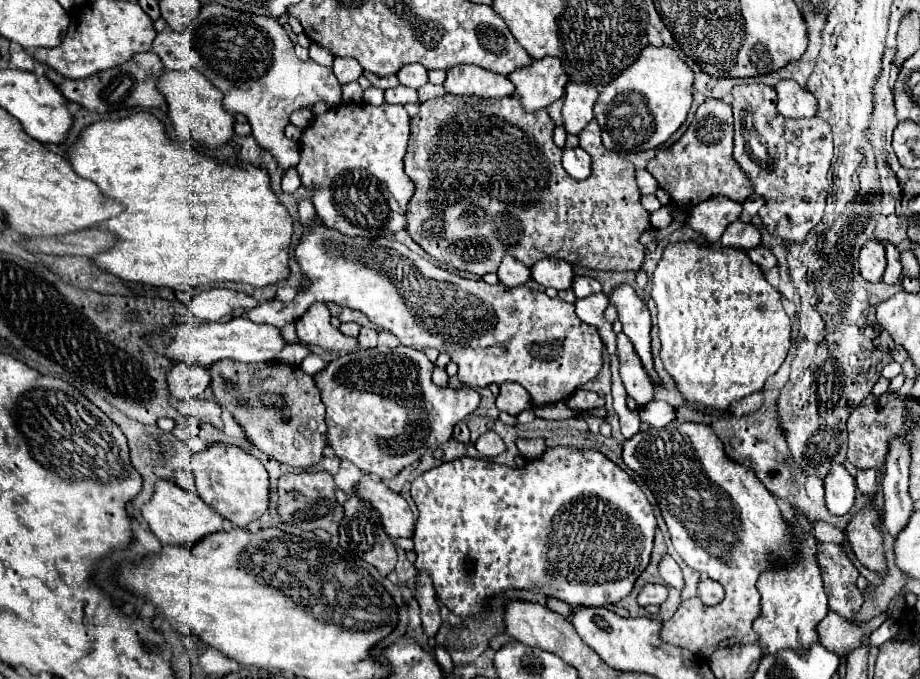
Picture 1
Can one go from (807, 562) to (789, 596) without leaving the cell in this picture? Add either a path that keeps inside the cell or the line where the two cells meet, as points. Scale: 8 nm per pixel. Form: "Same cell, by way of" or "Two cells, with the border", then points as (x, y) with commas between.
Same cell, by way of (800, 570)

